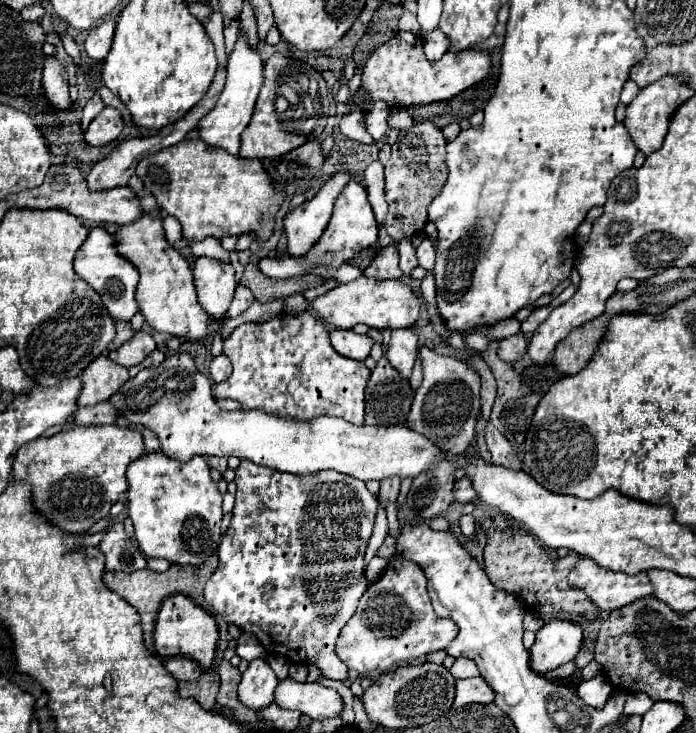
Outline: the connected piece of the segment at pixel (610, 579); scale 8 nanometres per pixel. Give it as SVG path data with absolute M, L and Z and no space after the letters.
M581 556L581 558L579 558L577 566L569 572L567 580L569 580L569 586L571 586L571 588L583 590L583 592L591 598L591 602L597 604L599 610L603 610L603 612L613 612L615 608L621 608L621 606L625 606L627 602L631 604L631 602L635 602L635 600L639 600L639 598L643 598L643 596L649 596L651 590L653 590L653 588L651 588L651 582L649 582L649 578L647 578L647 572L639 572L639 574L635 574L635 576L629 576L629 574L625 574L625 572L605 570L605 568L599 568L599 566L597 566L591 558L587 558L587 556Z

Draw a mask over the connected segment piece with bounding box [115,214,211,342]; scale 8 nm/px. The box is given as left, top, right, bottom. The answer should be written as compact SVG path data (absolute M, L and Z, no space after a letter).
M143 214L135 224L121 226L121 230L115 234L117 250L129 262L133 262L141 274L135 296L147 324L157 332L201 342L207 338L211 318L197 300L197 288L189 262L165 240L161 222L161 214Z

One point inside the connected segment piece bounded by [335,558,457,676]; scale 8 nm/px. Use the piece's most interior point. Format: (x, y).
(372, 641)

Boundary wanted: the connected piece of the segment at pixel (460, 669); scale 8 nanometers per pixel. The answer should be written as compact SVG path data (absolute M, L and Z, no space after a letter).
M457 658L449 670L455 678L473 678L479 676L479 670L471 658Z

